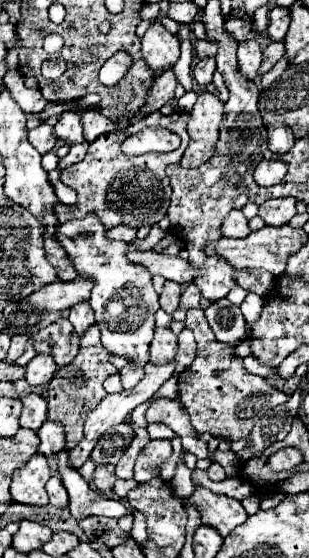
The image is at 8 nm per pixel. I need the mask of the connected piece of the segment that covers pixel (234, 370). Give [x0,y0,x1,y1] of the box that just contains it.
[178,309,288,441]

